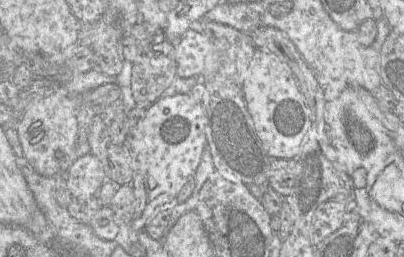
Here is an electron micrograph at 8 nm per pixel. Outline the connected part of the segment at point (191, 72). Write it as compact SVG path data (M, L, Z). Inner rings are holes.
M188 29L176 46L176 74L181 78L200 77L212 43L202 32Z

